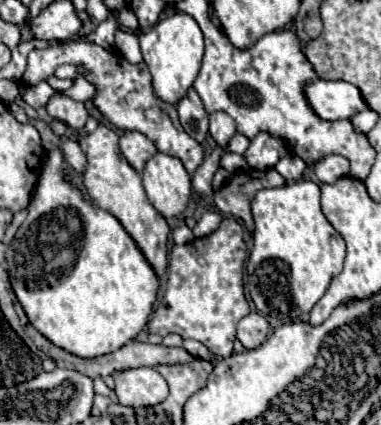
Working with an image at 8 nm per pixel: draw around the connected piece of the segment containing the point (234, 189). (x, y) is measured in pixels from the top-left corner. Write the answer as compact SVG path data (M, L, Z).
M250 169L244 175L234 175L222 189L214 193L214 205L226 217L238 219L248 233L254 233L250 201L252 197L266 187L282 187L286 181L276 169L256 171Z

